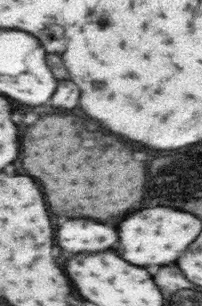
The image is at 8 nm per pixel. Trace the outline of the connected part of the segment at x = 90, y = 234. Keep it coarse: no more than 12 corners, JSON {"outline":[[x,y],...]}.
{"outline":[[85,218],[59,226],[69,254],[97,254],[117,246],[117,232]]}

